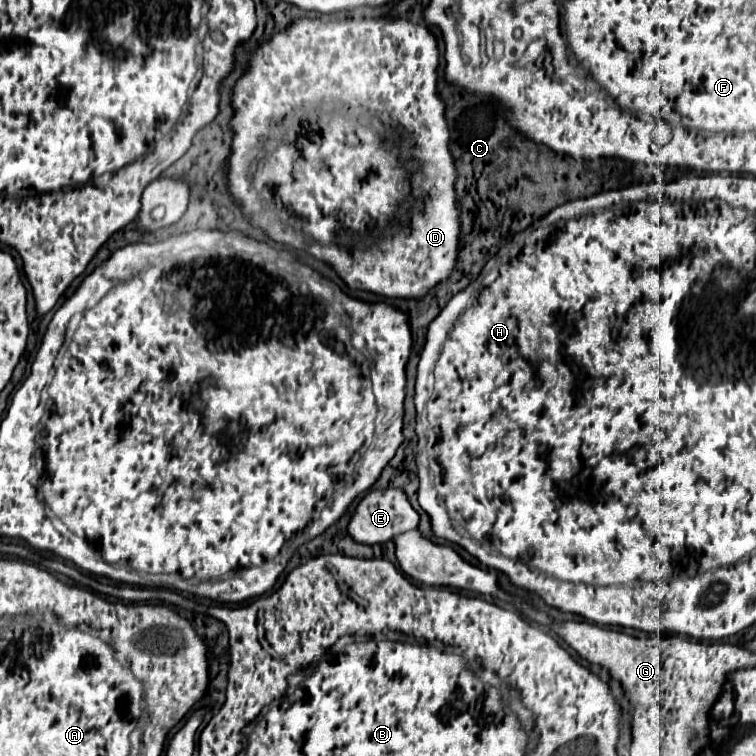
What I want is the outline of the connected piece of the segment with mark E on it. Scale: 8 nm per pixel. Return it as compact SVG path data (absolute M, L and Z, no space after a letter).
M387 488L387 490L371 490L355 508L347 532L351 534L351 538L359 544L381 544L391 540L393 536L413 530L419 524L419 514L413 510L413 506L409 504L407 496L403 490L395 490L395 488Z

